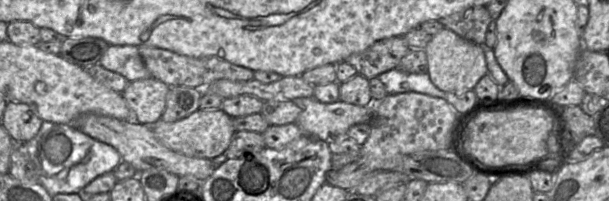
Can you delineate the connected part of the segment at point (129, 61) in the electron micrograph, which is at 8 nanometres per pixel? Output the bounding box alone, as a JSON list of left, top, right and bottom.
[98,45,151,82]

